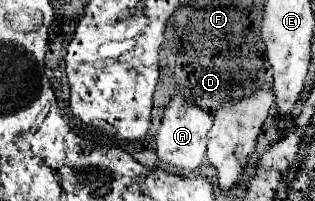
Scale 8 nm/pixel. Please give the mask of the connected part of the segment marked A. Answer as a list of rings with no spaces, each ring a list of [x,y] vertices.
[[[175,96],[169,106],[165,108],[163,122],[157,130],[157,156],[161,162],[173,166],[179,172],[191,172],[199,168],[205,160],[207,152],[207,142],[209,142],[209,128],[213,124],[213,116],[201,110],[199,106],[185,102],[183,96]]]

